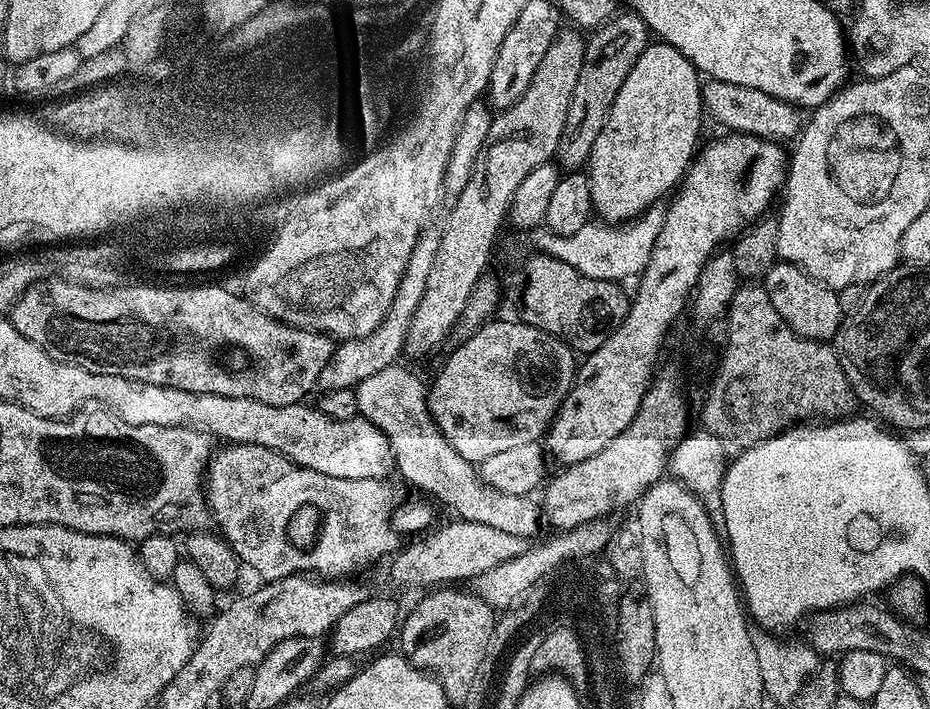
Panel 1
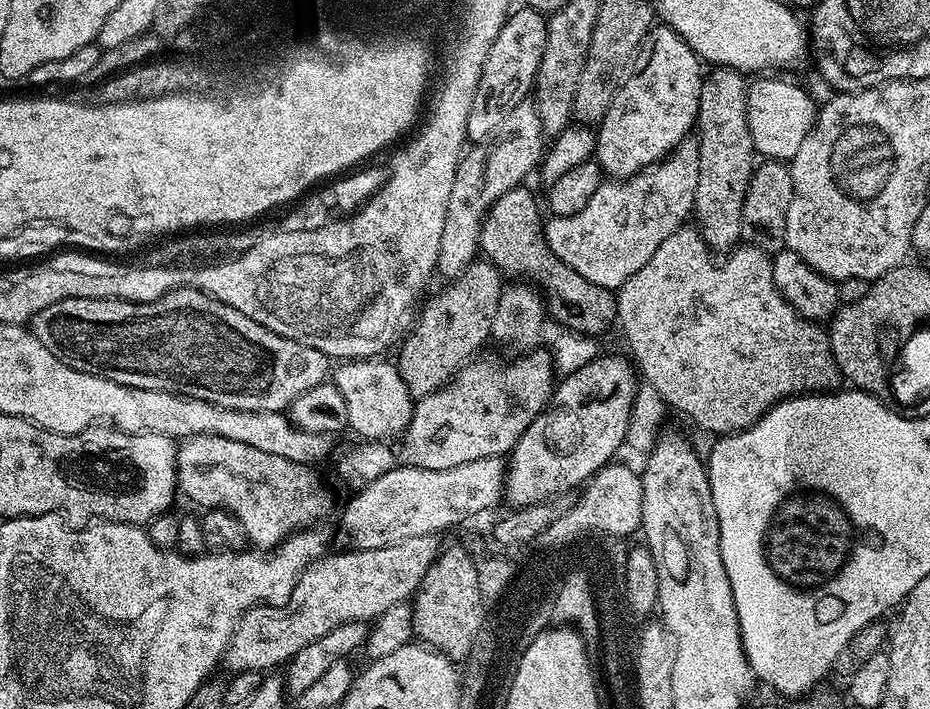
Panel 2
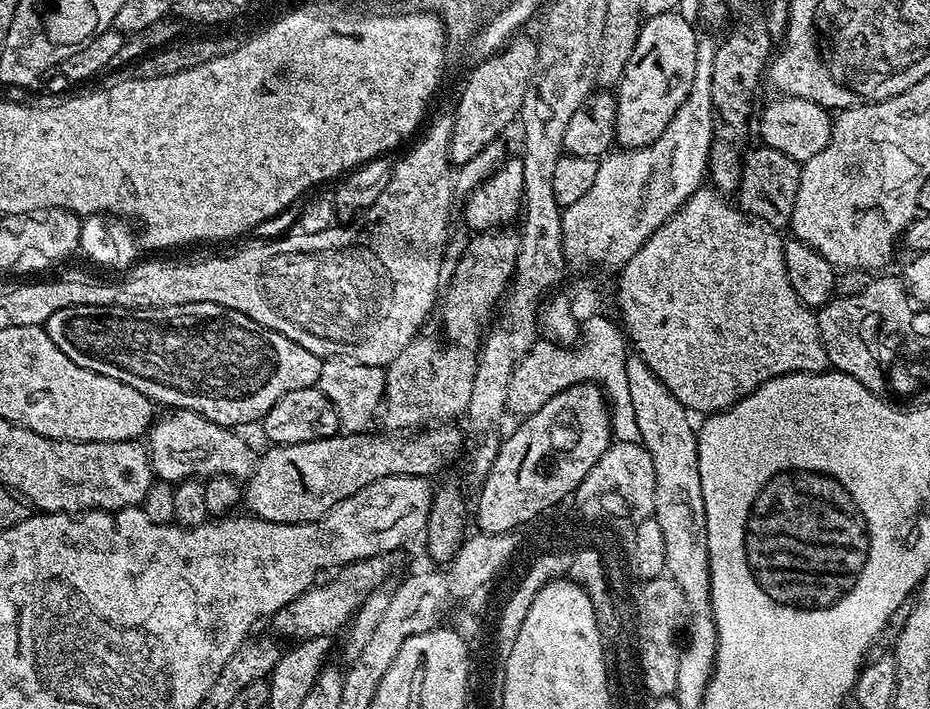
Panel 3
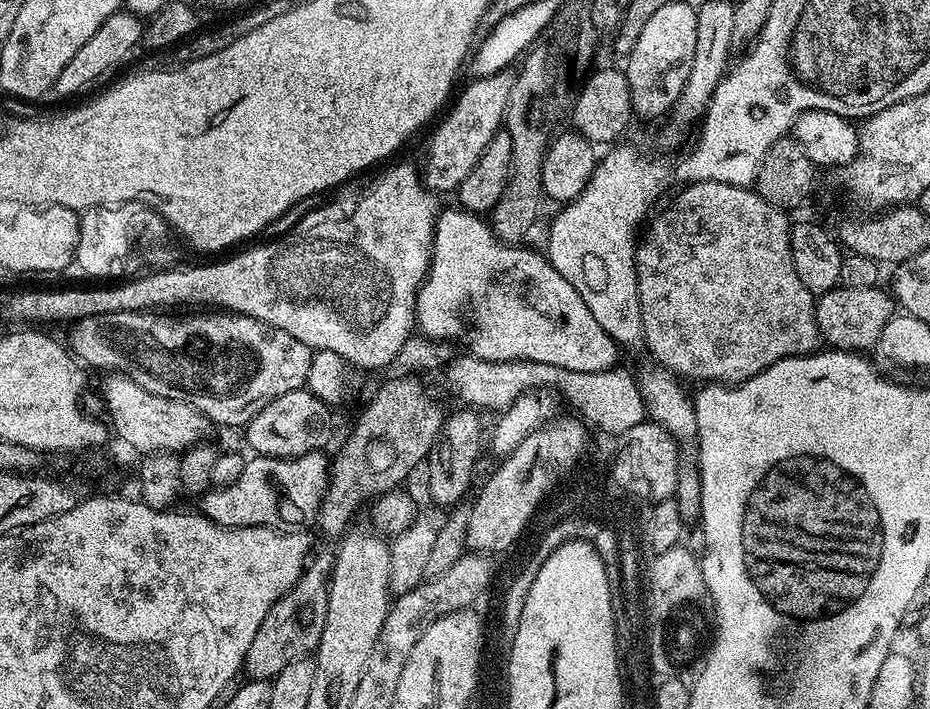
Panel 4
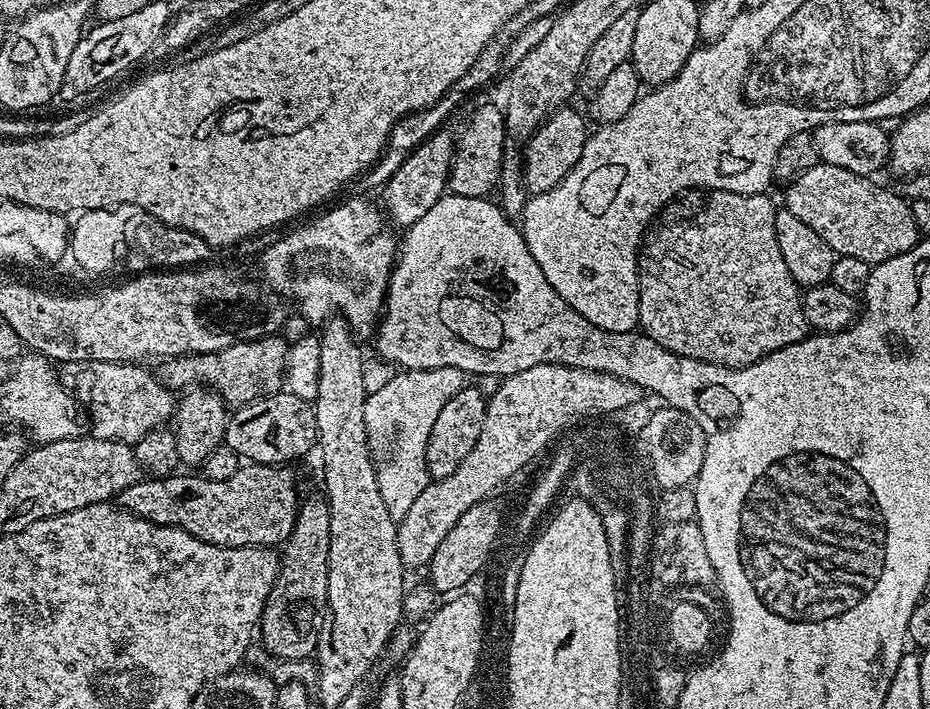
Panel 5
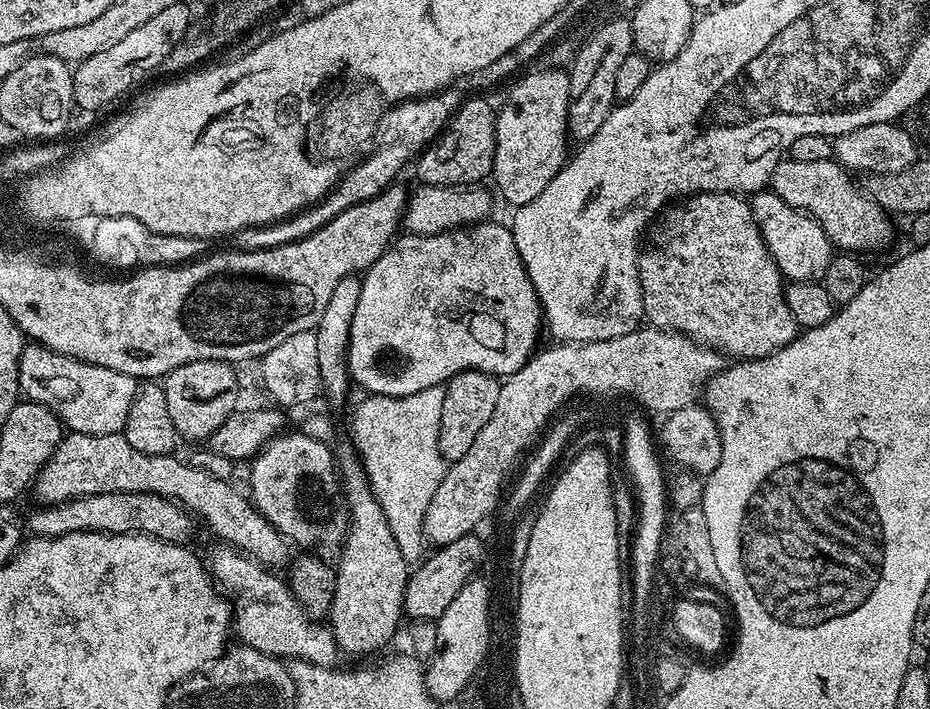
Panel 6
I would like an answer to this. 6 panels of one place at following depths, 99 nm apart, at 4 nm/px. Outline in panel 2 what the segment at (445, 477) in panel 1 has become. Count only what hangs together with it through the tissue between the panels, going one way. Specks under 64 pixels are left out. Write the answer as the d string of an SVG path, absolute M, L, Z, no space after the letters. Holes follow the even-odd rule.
M388 358L346 360L337 363L334 368L334 383L338 390L342 390L342 398L346 398L348 428L356 431L365 441L388 442L399 437L412 417L414 397L408 391L408 384L402 382L402 374L395 363L384 359Z

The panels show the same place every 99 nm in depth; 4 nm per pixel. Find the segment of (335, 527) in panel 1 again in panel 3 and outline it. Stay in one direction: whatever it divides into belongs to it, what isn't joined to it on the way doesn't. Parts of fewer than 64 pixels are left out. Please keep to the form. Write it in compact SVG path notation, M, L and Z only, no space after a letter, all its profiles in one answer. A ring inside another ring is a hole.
M172 410L153 423L146 436L146 447L149 456L152 458L153 473L161 481L179 482L191 480L193 478L211 478L214 476L235 476L237 478L247 478L256 469L258 459L257 453L252 453L252 448L239 436L239 431L231 428L223 428L220 424L215 424L206 419L198 412L185 412L183 410Z

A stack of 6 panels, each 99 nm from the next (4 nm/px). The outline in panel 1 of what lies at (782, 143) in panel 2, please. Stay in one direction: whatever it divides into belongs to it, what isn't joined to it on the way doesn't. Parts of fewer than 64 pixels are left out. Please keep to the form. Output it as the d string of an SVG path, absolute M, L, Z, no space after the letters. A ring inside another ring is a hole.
M709 79L703 85L702 95L705 113L709 117L712 115L724 127L721 129L745 132L777 142L788 139L791 141L801 131L802 116L795 104L788 104L770 94L764 94L762 90L754 90L754 86L738 86L734 82Z

